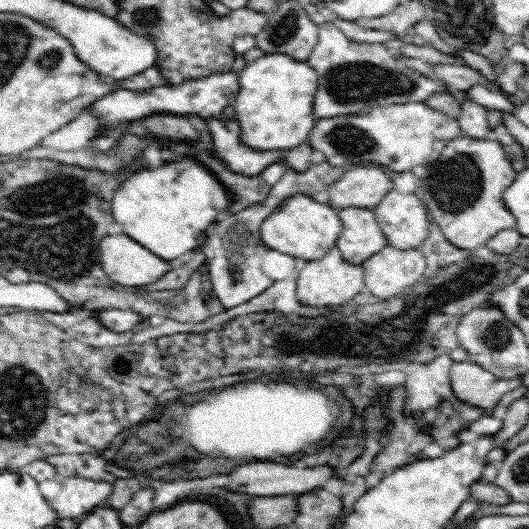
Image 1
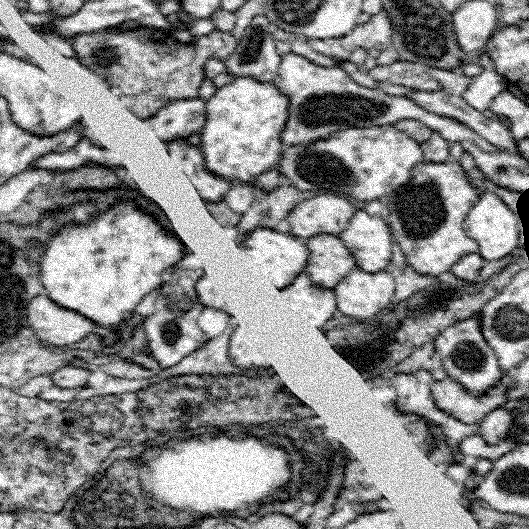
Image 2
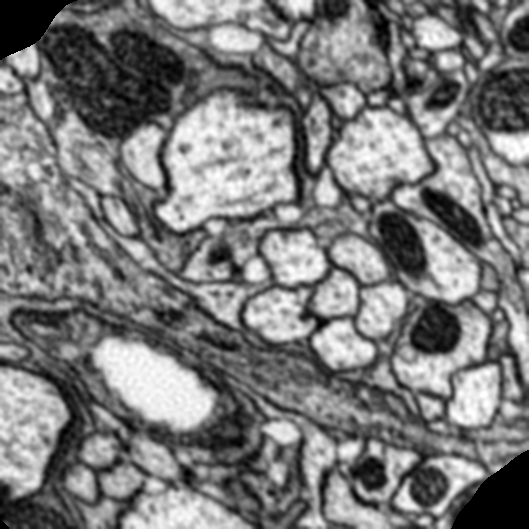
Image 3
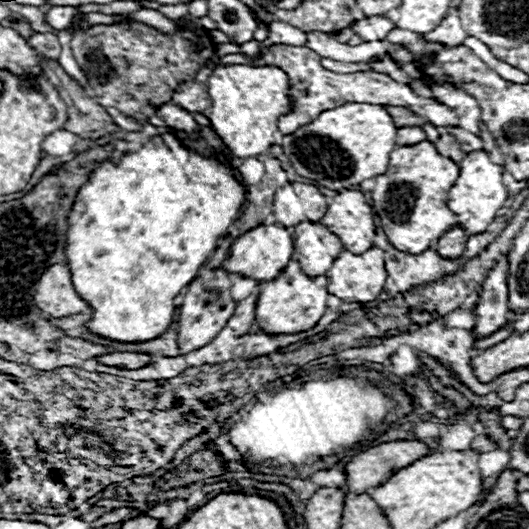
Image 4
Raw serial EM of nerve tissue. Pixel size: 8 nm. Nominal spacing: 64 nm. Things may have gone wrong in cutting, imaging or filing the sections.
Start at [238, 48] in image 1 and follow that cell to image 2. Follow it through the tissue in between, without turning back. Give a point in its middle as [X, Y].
[214, 68]

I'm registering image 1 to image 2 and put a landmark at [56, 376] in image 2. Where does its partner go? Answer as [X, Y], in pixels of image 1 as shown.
[115, 317]

